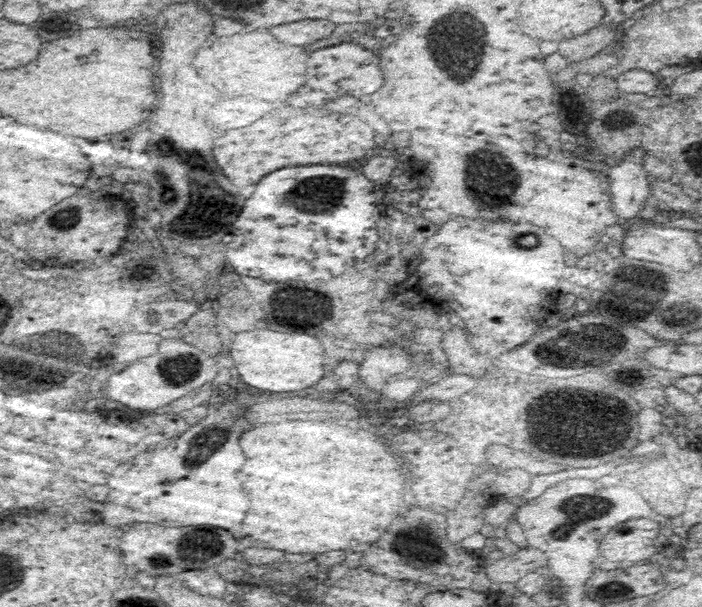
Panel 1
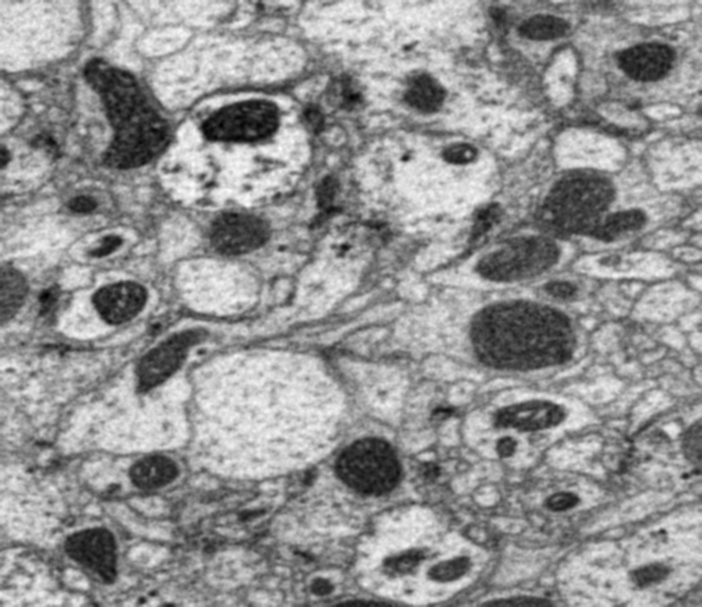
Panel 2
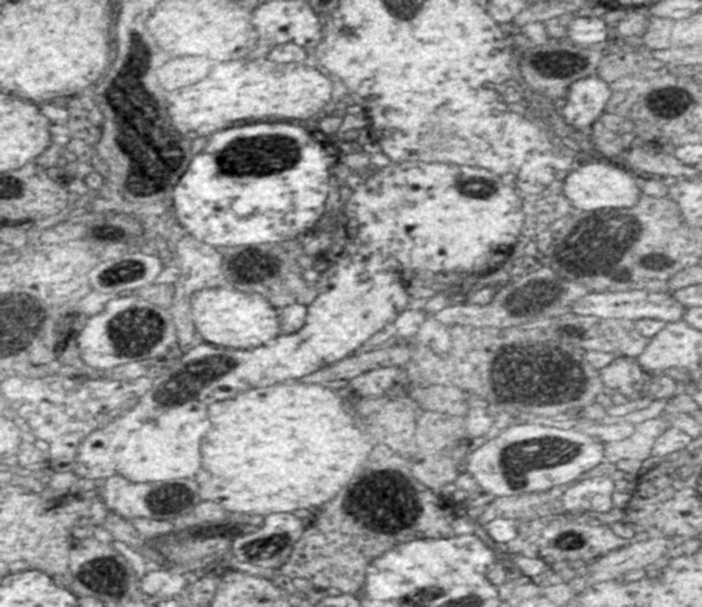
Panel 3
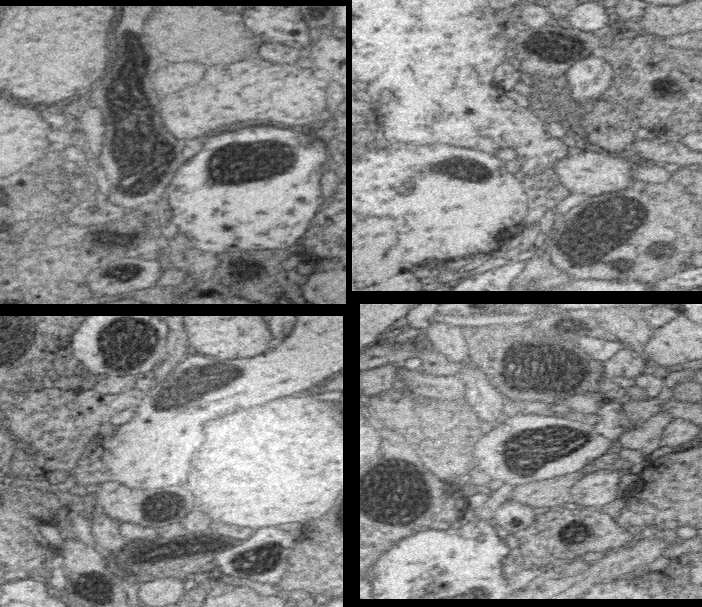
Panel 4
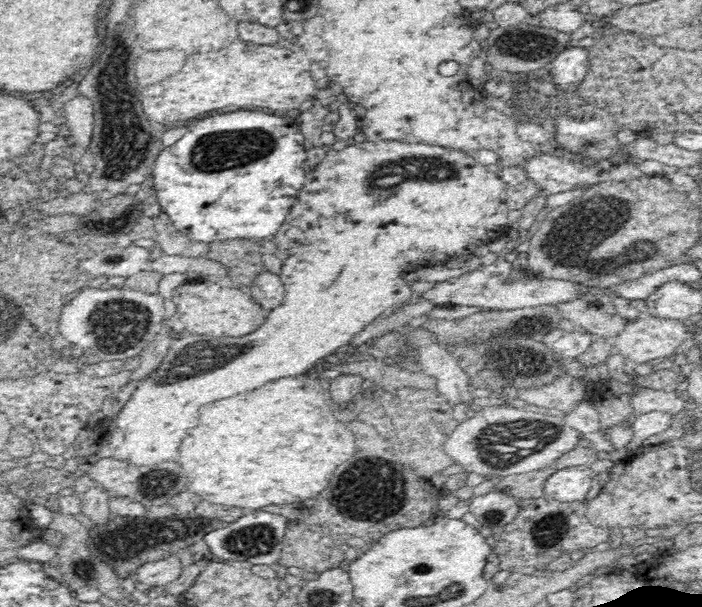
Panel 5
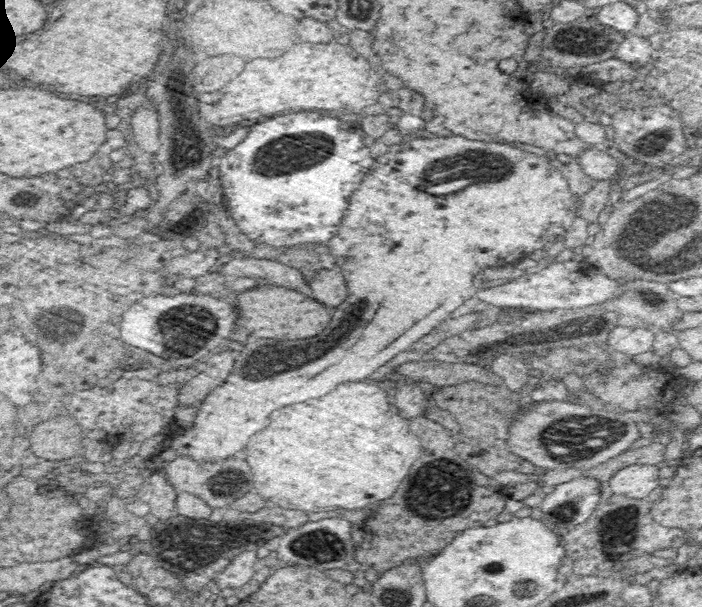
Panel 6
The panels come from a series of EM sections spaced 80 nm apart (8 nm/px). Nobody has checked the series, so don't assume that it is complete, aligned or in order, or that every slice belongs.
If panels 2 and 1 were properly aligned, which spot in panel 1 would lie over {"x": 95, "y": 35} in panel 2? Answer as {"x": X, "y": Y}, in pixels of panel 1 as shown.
{"x": 167, "y": 102}

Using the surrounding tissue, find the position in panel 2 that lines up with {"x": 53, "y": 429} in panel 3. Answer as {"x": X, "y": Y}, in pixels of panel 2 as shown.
{"x": 39, "y": 400}

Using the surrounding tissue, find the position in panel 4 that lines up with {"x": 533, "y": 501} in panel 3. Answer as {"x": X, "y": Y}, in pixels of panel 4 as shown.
{"x": 542, "y": 493}

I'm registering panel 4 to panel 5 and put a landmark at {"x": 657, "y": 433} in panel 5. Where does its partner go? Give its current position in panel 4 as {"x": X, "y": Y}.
{"x": 683, "y": 439}

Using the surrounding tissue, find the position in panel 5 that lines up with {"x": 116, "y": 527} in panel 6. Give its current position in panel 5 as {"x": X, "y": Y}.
{"x": 47, "y": 520}

